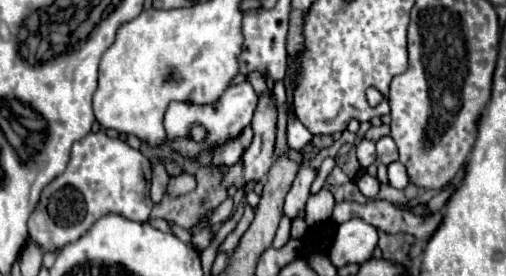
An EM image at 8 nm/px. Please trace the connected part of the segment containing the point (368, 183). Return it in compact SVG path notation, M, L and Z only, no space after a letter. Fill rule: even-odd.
M364 172L364 174L356 180L356 184L358 184L360 192L362 192L366 198L374 198L374 196L378 194L378 190L380 190L380 182L378 182L374 176L370 176L368 172Z

